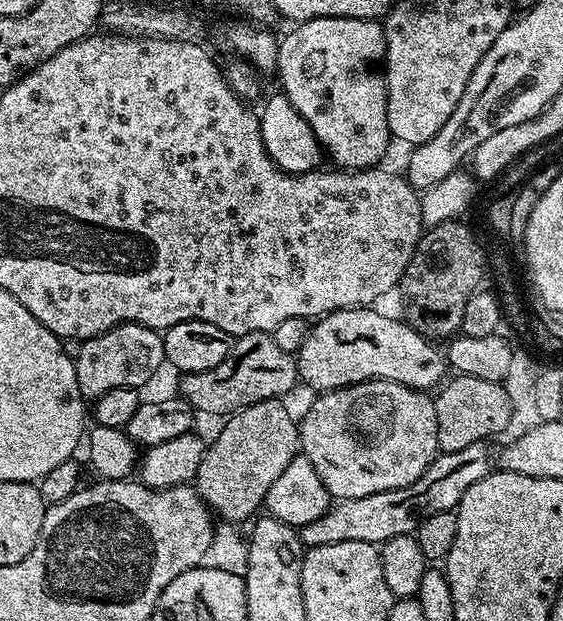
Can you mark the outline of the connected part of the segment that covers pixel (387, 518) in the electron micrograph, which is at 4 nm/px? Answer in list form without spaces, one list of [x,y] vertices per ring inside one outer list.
[[[475,442],[470,444],[470,448],[458,448],[458,452],[437,453],[435,460],[428,465],[426,472],[422,472],[422,476],[418,476],[418,480],[414,480],[414,484],[374,492],[374,496],[333,501],[326,513],[318,516],[318,520],[310,520],[310,524],[299,527],[301,542],[308,548],[339,542],[379,544],[394,536],[415,535],[426,516],[434,516],[434,512],[455,511],[466,488],[470,488],[470,484],[478,484],[478,480],[490,473],[486,447],[484,442]]]

